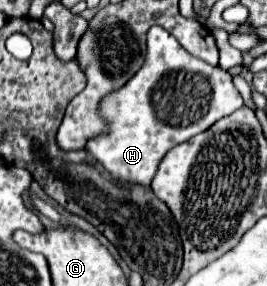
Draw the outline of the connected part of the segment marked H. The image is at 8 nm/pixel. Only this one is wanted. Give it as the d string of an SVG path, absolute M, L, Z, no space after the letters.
M152 26L148 32L148 54L144 66L124 88L106 96L100 106L102 116L108 120L110 134L90 140L86 150L118 182L148 186L162 156L170 148L204 132L214 122L242 106L244 100L226 70L194 58L172 34L160 26Z

